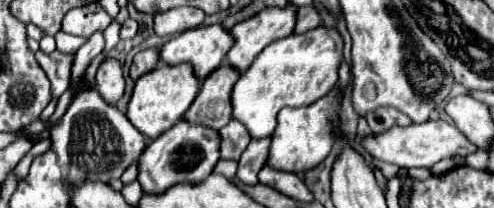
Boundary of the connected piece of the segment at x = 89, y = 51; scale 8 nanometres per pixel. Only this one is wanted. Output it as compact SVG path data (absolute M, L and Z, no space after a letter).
M94 32L94 36L88 38L88 42L76 52L76 60L74 60L74 66L72 66L72 84L76 86L86 70L86 66L90 64L92 58L96 58L98 54L102 54L104 50L104 34L102 32Z

